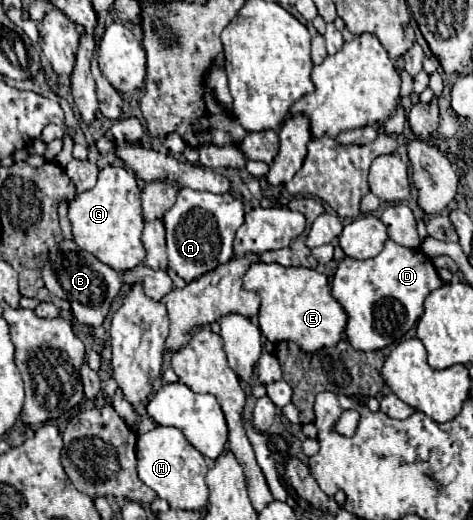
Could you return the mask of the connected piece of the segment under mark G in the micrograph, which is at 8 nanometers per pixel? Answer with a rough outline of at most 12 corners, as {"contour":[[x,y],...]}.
{"contour":[[106,165],[68,203],[74,243],[118,273],[144,261],[134,173]]}

